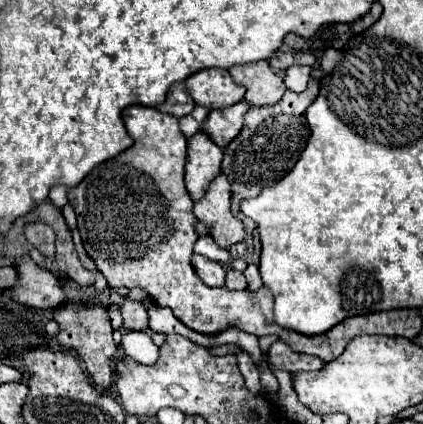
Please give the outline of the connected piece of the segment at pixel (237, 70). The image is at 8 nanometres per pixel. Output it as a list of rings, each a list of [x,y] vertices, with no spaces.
[[[265,60],[245,66],[233,66],[229,68],[229,74],[237,84],[247,88],[245,100],[253,106],[275,104],[281,100],[283,92],[287,90],[283,78],[275,70],[271,70],[269,62]]]

